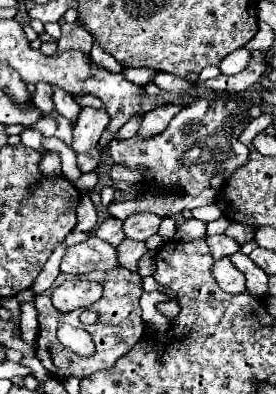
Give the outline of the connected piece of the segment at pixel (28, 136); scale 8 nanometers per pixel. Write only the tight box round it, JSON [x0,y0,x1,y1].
[21,128,43,148]

